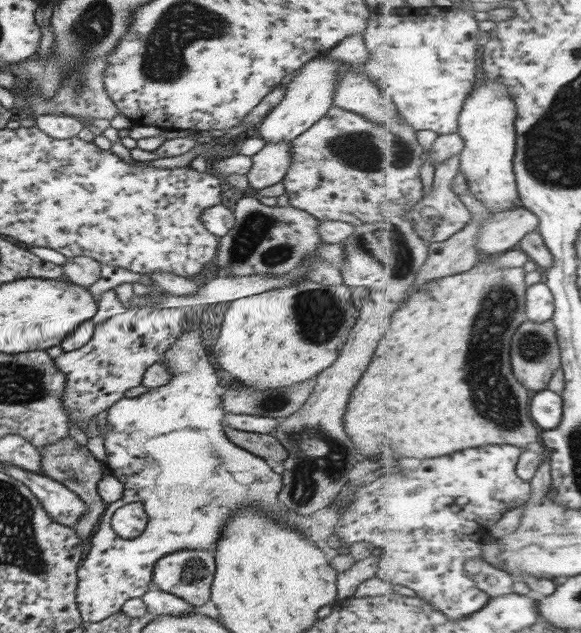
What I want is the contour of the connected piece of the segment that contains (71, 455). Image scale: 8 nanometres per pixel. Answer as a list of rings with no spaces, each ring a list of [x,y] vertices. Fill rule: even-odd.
[[[62,437],[53,443],[44,445],[40,450],[40,466],[41,472],[52,480],[63,484],[68,490],[71,490],[78,498],[81,498],[86,505],[83,515],[73,524],[72,528],[75,533],[81,538],[81,541],[88,537],[89,532],[98,522],[99,516],[107,507],[97,493],[97,482],[103,477],[100,470],[100,463],[86,449],[85,446],[79,446],[74,439]]]

